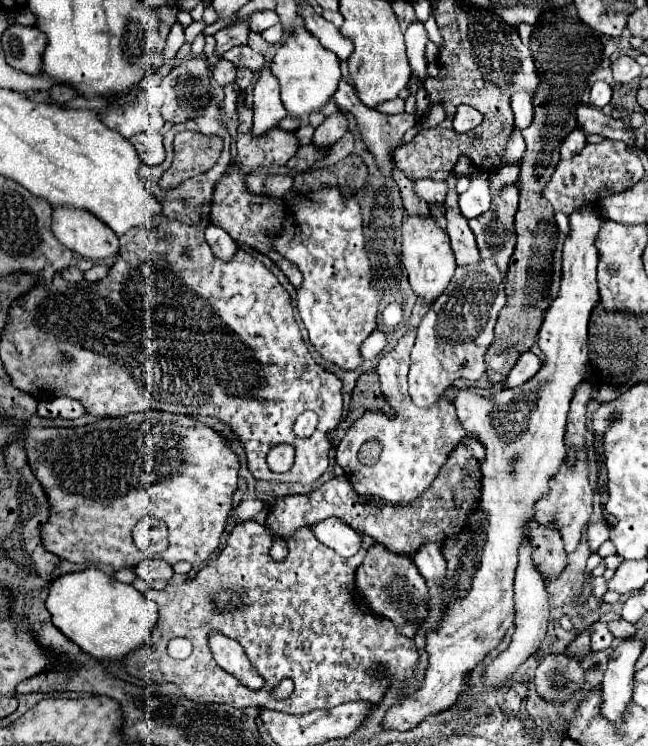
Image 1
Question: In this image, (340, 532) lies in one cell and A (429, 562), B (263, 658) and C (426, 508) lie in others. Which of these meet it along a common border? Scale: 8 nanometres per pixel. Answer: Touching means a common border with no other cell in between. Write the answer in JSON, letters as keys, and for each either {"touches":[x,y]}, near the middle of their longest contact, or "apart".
{"A":"apart","B":{"touches":[332,548]},"C":{"touches":[338,519]}}

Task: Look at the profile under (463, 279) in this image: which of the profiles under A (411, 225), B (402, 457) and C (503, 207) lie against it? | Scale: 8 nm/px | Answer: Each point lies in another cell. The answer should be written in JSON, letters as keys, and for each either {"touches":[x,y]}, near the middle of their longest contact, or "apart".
{"A":{"touches":[445,289]},"B":{"touches":[407,381]},"C":{"touches":[496,263]}}

